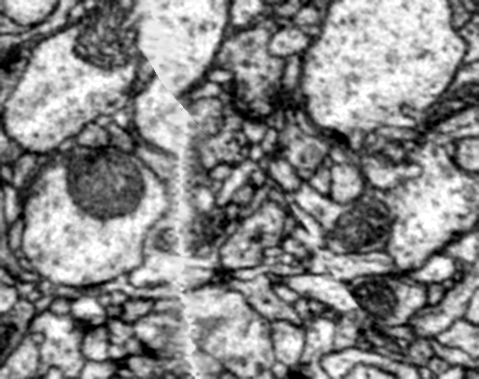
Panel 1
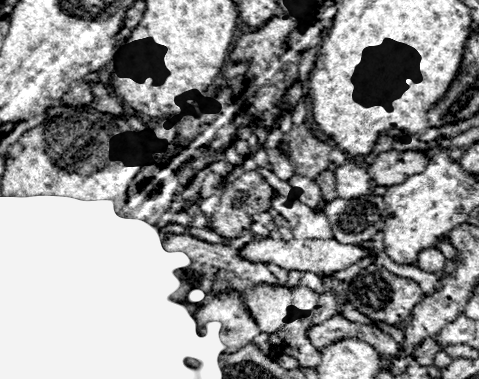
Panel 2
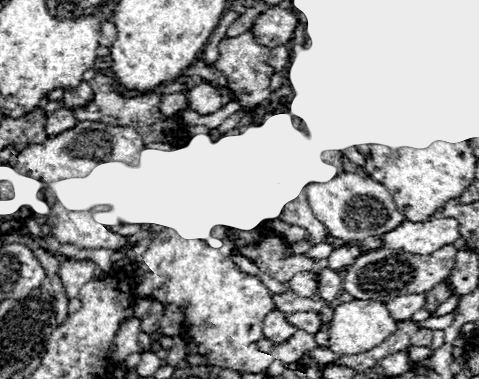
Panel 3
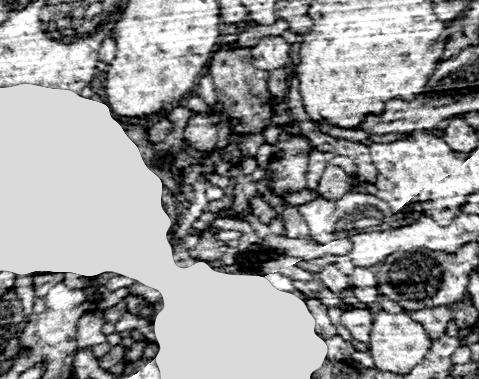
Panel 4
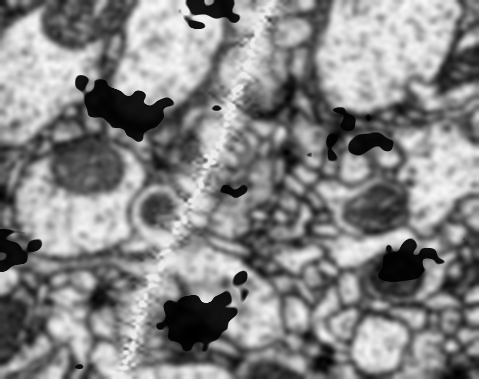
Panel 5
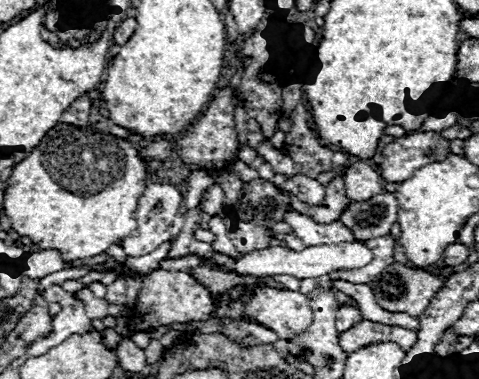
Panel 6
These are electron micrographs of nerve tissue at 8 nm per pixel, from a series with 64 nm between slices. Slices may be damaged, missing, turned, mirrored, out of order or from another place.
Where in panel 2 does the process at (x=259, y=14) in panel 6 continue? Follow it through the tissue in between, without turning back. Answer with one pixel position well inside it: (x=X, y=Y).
(x=255, y=5)

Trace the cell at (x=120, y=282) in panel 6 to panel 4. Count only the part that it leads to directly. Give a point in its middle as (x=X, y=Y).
(x=114, y=314)

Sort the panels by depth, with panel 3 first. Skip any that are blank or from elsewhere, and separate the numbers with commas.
3, 4, 5, 1, 2, 6

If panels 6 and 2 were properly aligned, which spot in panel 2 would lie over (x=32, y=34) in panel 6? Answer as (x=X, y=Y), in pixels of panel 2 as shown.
(x=47, y=7)

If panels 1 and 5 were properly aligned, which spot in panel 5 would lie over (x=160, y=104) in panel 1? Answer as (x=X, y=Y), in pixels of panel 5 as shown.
(x=131, y=83)

